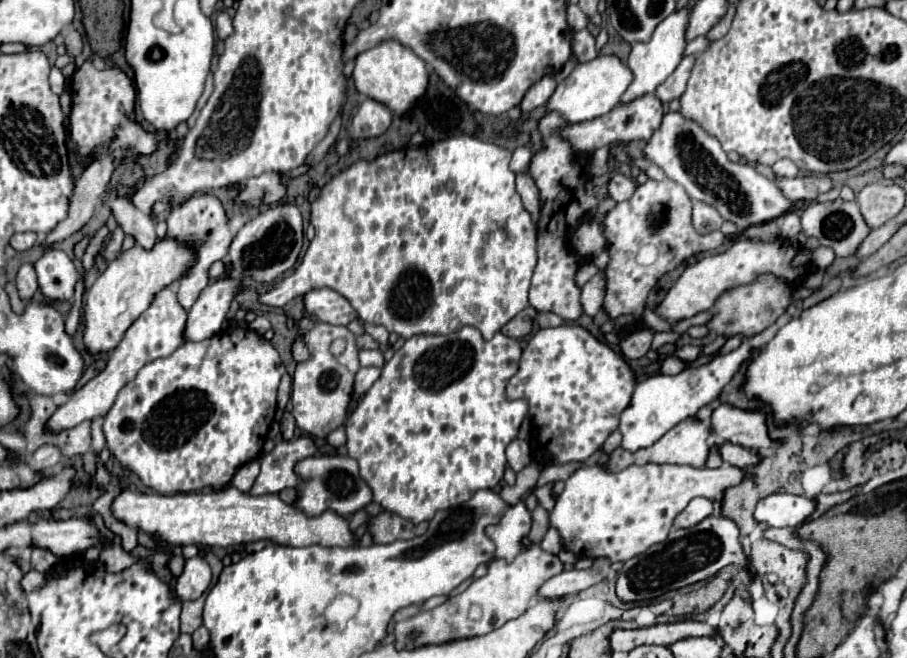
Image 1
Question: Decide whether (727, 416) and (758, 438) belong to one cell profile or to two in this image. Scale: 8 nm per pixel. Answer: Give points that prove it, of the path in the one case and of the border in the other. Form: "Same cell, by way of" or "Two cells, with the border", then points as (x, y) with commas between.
Same cell, by way of (745, 420)

